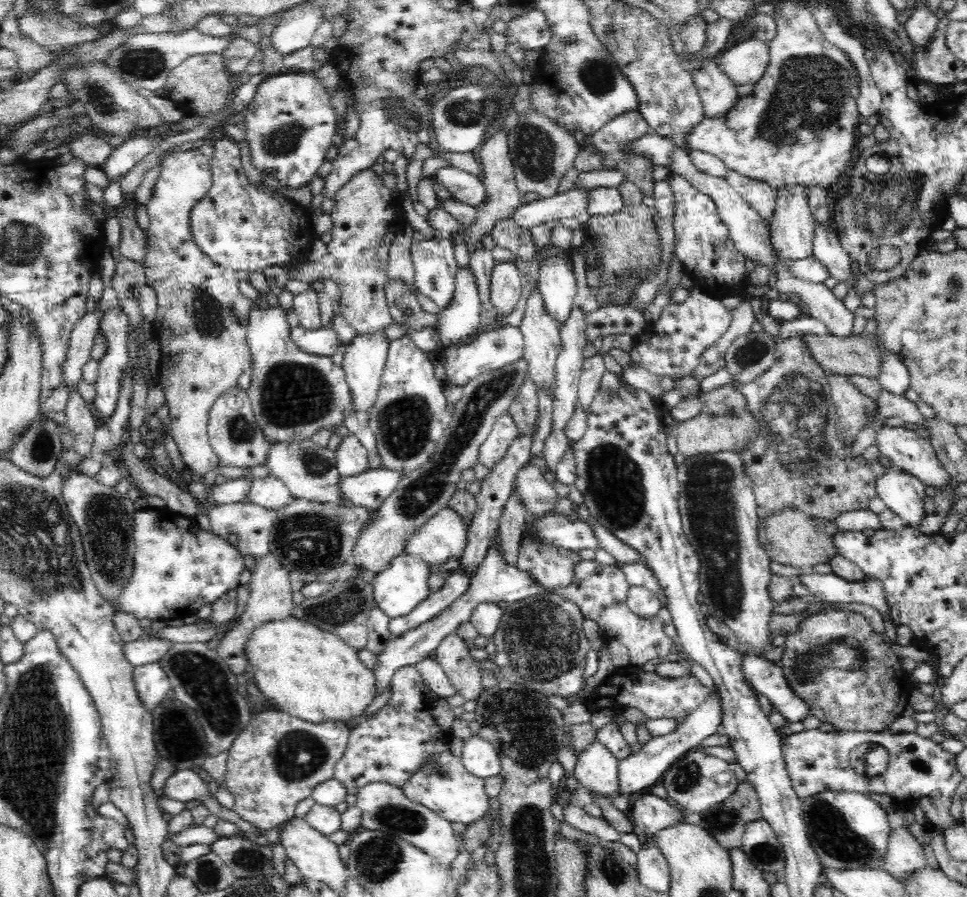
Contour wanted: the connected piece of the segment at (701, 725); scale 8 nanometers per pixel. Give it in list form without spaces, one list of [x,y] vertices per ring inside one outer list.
[[[717,690],[710,691],[706,700],[691,714],[684,718],[676,727],[674,732],[664,736],[651,738],[637,753],[632,753],[628,758],[619,760],[618,777],[620,777],[620,794],[634,797],[648,790],[649,787],[660,782],[663,772],[666,772],[675,760],[690,752],[692,748],[701,744],[704,738],[721,731],[722,722],[722,703],[720,693]]]

